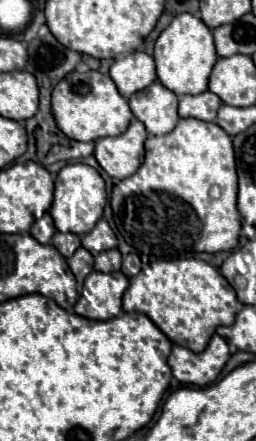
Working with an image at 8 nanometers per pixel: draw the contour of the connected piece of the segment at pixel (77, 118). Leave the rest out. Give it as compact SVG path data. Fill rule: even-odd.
M73 71L67 75L63 81L59 81L59 85L55 85L51 105L59 129L75 141L95 141L101 137L119 135L127 129L133 117L127 99L117 91L111 77L99 71Z

